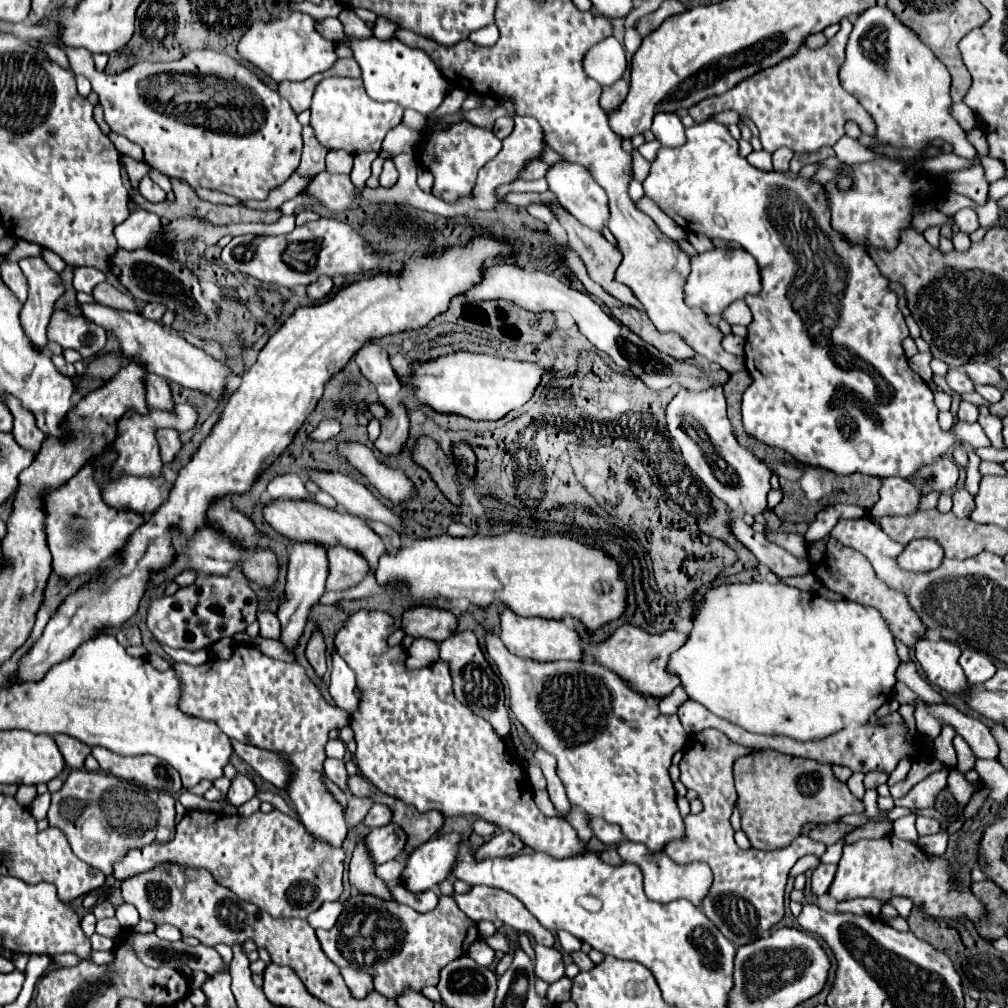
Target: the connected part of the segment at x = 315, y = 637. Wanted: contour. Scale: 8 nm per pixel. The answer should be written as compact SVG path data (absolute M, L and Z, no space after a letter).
M320 632L312 634L308 648L306 648L306 658L308 658L310 666L314 668L314 672L318 674L318 678L322 678L326 674L326 646L324 646Z

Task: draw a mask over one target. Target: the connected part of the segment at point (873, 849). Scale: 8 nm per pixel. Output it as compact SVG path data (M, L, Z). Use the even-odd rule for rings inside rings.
M884 836L878 840L858 840L850 846L844 846L842 858L838 862L836 878L828 892L832 898L852 900L852 898L880 898L888 902L892 896L908 896L914 900L916 906L922 906L928 916L934 918L960 918L966 916L970 922L984 916L984 906L978 898L968 890L958 886L950 864L942 856L926 854L914 842L906 842L892 836Z

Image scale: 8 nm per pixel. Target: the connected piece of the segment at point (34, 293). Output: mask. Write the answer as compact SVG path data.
M42 256L24 258L18 262L28 278L28 300L24 302L20 320L26 336L42 350L46 346L46 326L54 312L54 302L64 294L64 284Z

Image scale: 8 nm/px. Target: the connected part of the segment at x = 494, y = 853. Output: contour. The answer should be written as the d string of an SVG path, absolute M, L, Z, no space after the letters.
M502 832L502 834L496 834L492 840L484 842L474 852L474 858L476 860L484 860L484 858L508 858L508 856L518 854L522 848L524 848L524 842L518 836L514 836L512 832Z

